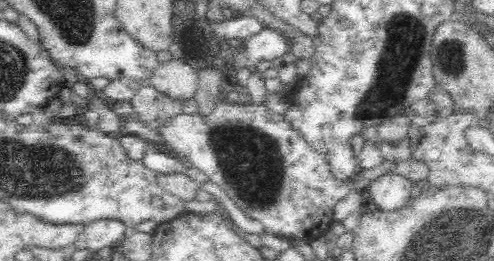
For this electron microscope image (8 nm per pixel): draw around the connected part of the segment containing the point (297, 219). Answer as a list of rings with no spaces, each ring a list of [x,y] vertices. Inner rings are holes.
[[[220,102],[208,114],[182,112],[168,116],[153,130],[177,156],[185,158],[189,166],[201,170],[212,183],[226,191],[228,197],[248,216],[262,222],[266,232],[280,237],[310,242],[314,236],[324,234],[331,225],[334,205],[353,190],[346,182],[332,179],[325,156],[312,150],[304,138],[292,129],[284,115],[270,111],[265,104]]]

